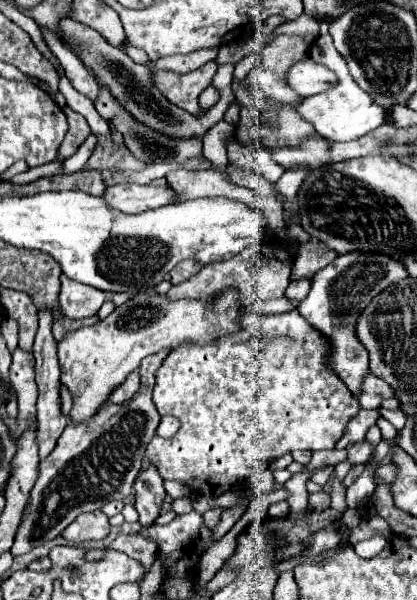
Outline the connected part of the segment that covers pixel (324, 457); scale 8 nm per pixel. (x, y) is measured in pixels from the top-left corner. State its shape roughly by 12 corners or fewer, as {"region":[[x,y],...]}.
{"region":[[344,450],[314,452],[312,460],[302,472],[314,472],[316,468],[336,466],[346,460]]}

